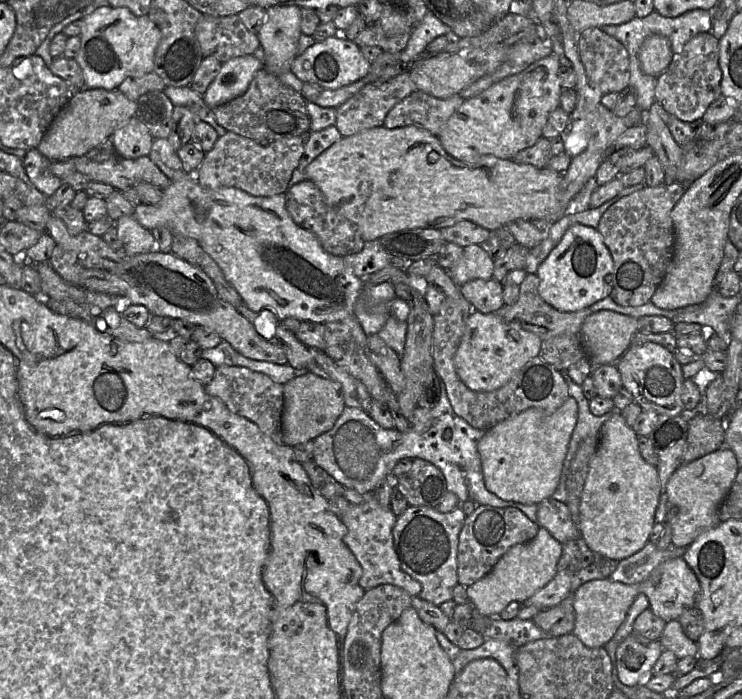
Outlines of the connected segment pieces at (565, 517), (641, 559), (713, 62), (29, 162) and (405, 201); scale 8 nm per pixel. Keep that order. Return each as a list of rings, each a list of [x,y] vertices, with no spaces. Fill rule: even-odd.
[[[547,498],[537,506],[536,523],[548,530],[555,540],[564,544],[571,540],[576,541],[581,536],[565,503]]]
[[[648,541],[641,550],[620,560],[616,570],[608,579],[627,585],[640,583],[647,579],[661,563],[669,559],[683,557],[686,551],[686,547],[673,545],[669,545],[665,550],[659,550],[654,542]]]
[[[711,32],[697,34],[684,45],[680,53],[673,55],[669,67],[657,77],[655,99],[670,115],[684,122],[700,121],[708,107],[723,97],[719,41]]]
[[[37,149],[27,151],[22,162],[30,181],[47,198],[52,197],[63,184],[62,180],[50,171],[52,161]]]
[[[380,126],[342,137],[332,144],[307,166],[305,179],[319,188],[330,207],[357,225],[364,241],[373,241],[392,232],[440,230],[461,221],[471,221],[492,231],[517,219],[535,221],[552,218],[562,174],[495,156],[482,156],[476,162],[465,163],[451,157],[438,138],[425,129],[415,126],[388,129]]]

